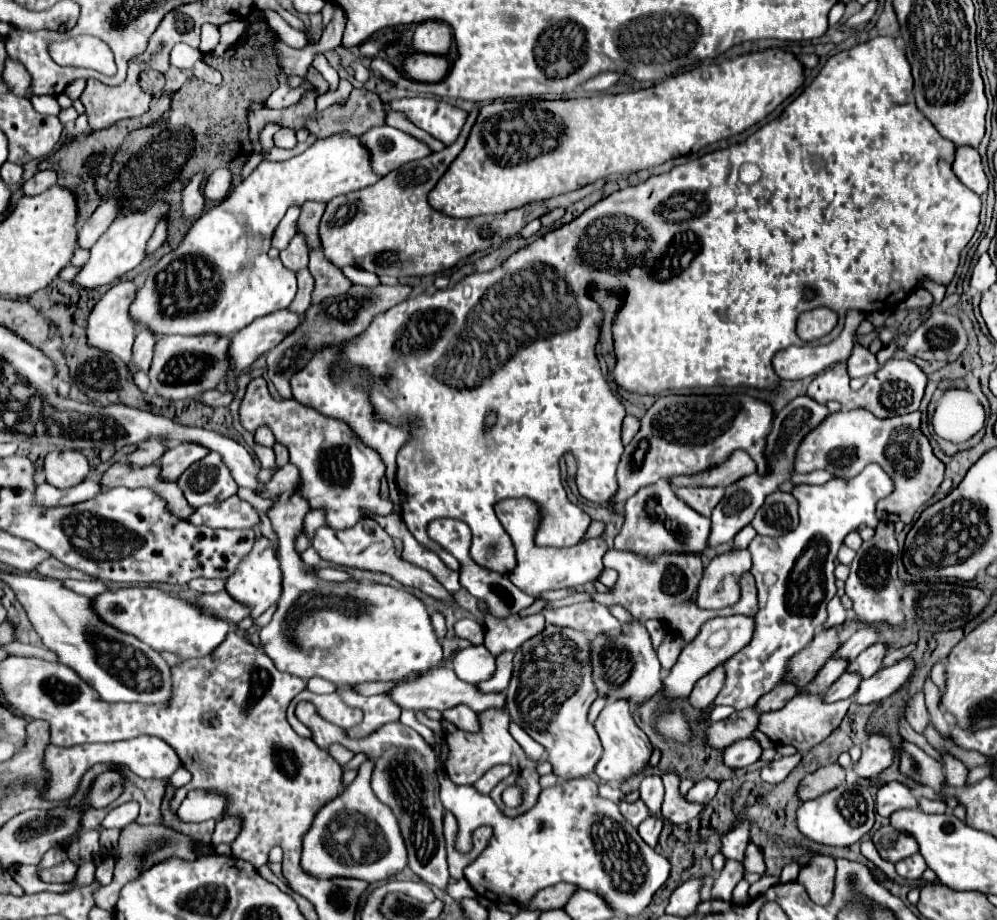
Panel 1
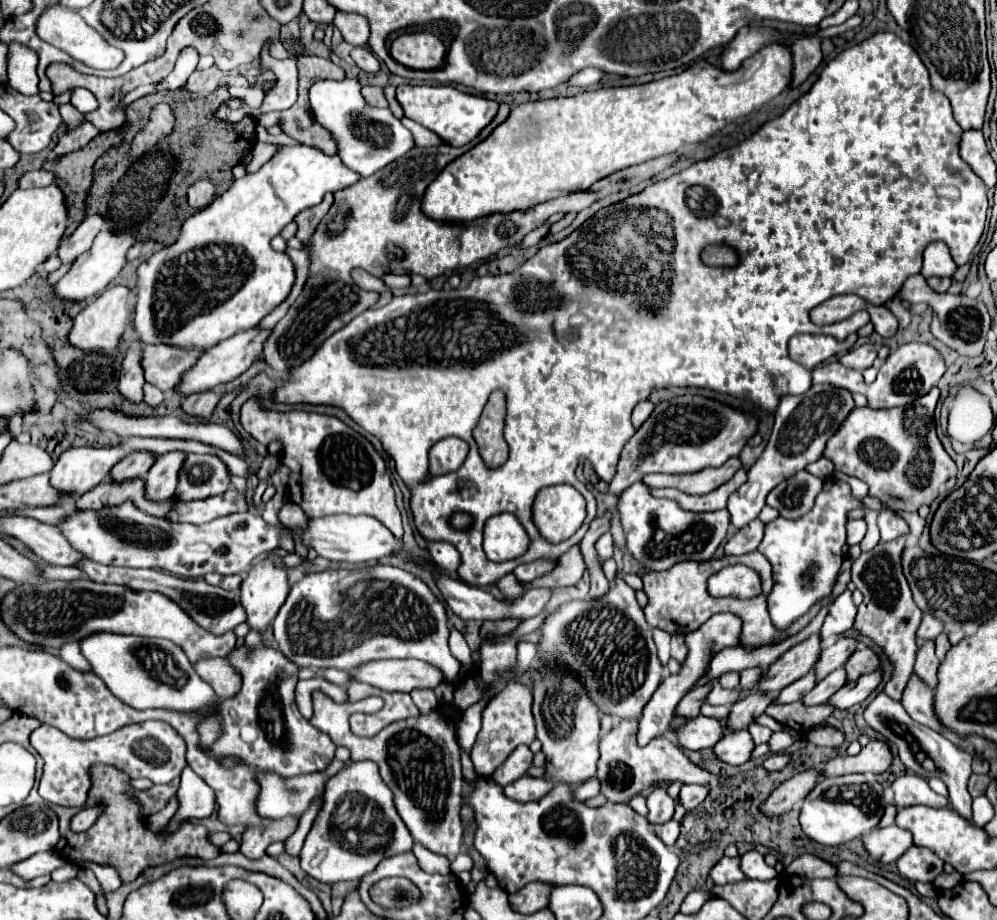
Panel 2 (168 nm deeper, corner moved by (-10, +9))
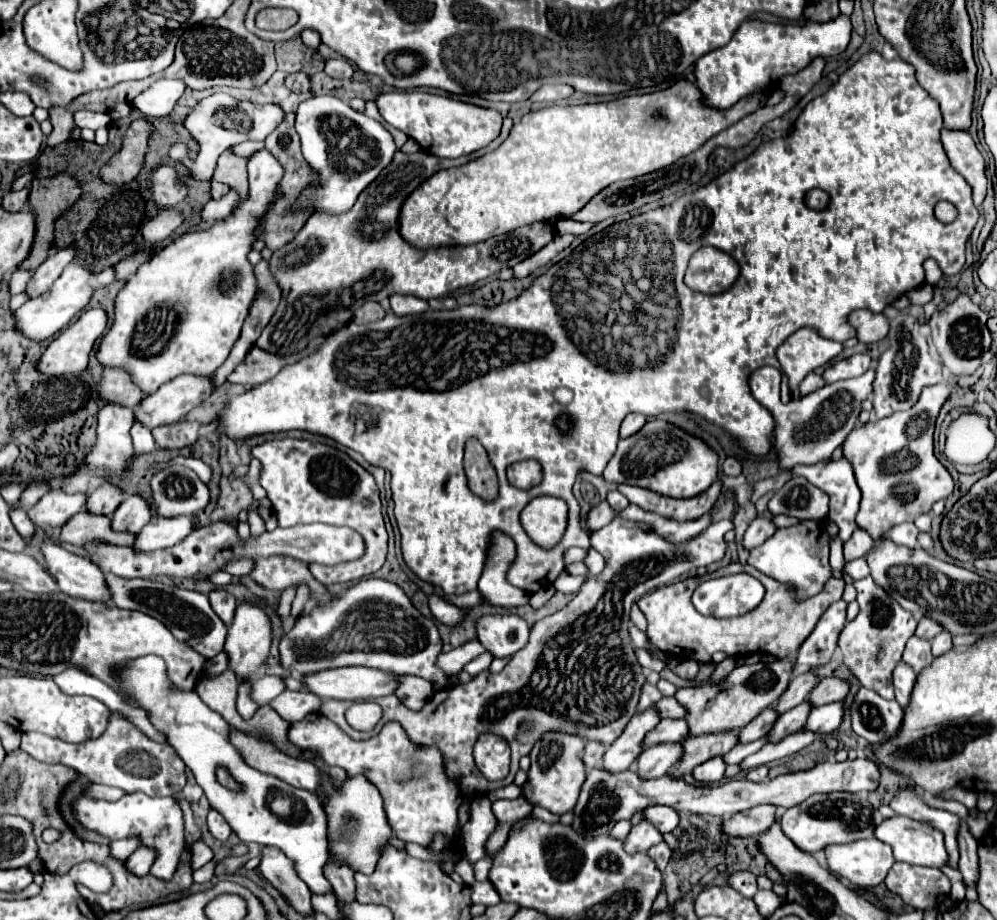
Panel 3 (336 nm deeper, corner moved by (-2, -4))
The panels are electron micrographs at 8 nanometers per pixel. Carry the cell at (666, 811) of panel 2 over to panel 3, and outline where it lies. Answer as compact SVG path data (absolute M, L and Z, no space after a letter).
M641 820L639 824L635 824L629 832L629 836L625 838L625 850L629 854L633 852L647 852L651 846L659 844L663 840L663 834L651 824Z

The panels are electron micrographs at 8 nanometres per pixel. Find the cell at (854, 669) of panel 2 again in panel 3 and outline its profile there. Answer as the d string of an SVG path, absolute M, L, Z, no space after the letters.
M829 676L829 678L823 678L817 688L809 694L809 700L813 706L823 706L823 704L831 704L831 702L837 702L837 700L843 700L847 694L849 694L849 680L843 680L843 678L837 678L837 676Z

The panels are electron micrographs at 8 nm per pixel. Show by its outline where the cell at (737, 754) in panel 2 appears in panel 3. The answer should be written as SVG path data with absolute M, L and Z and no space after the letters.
M721 756L717 758L711 758L709 762L703 762L701 766L697 766L693 770L693 776L697 782L703 782L703 784L709 784L709 782L717 782L717 780L723 780L725 778L725 760Z

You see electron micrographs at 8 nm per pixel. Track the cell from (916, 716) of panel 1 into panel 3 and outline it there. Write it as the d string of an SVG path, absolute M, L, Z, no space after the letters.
M911 636L911 640L905 646L903 660L913 668L915 674L919 674L923 668L927 668L933 662L931 642L929 640L921 640L917 636Z

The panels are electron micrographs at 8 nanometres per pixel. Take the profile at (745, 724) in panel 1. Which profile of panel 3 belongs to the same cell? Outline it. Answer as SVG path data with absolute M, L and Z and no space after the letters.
M667 742L649 746L641 752L637 758L637 768L641 778L661 778L669 774L673 768L677 768L677 762L681 762L683 744L681 742Z

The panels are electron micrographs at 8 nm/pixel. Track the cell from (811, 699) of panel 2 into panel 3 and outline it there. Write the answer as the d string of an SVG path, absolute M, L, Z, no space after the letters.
M805 700L803 704L791 708L789 712L781 714L773 726L773 730L769 732L769 742L777 742L789 734L795 734L799 732L803 726L805 726L805 718L809 716L813 706L809 706L809 700Z

